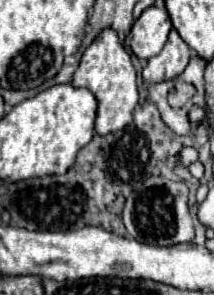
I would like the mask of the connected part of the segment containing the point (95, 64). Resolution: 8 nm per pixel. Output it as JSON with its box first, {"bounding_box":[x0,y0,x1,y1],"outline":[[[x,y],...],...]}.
{"bounding_box":[72,30,138,136],"outline":[[[104,30],[82,54],[80,66],[74,72],[72,80],[74,88],[88,88],[98,100],[98,112],[94,130],[100,136],[106,136],[114,130],[122,130],[126,124],[132,122],[134,106],[138,104],[138,90],[136,90],[136,70],[132,66],[130,54],[118,42],[118,34],[114,30]]]}

